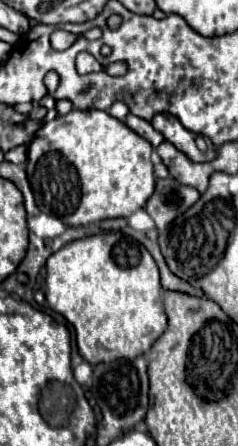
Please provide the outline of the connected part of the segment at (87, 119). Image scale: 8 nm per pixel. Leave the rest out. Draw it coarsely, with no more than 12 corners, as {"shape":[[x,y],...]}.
{"shape":[[70,111],[28,145],[42,213],[128,217],[156,185],[152,145],[110,113]]}

